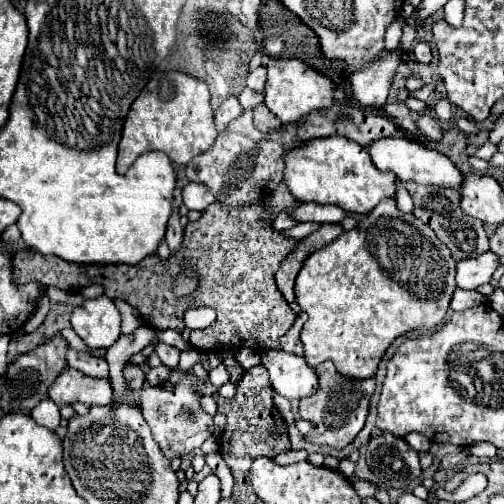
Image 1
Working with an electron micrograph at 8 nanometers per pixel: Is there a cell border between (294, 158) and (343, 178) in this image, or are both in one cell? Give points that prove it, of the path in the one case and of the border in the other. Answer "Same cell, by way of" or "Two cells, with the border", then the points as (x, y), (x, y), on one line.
Same cell, by way of (321, 169)

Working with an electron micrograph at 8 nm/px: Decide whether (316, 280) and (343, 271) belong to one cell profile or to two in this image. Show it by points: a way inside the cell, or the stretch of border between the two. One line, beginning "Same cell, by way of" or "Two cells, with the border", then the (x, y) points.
Same cell, by way of (331, 280)

